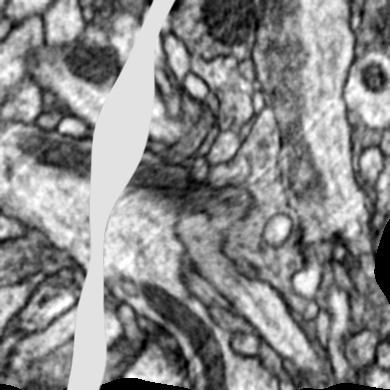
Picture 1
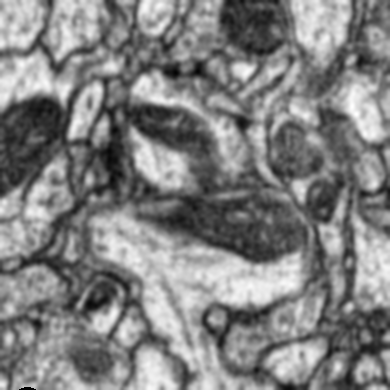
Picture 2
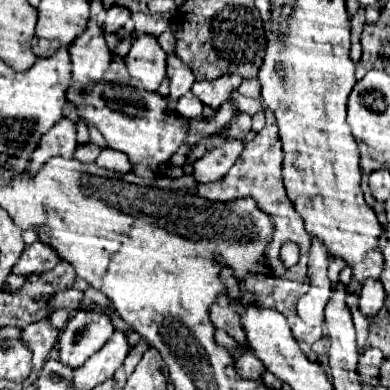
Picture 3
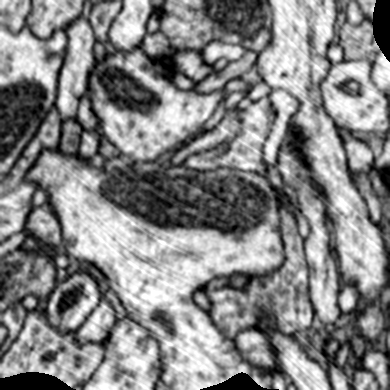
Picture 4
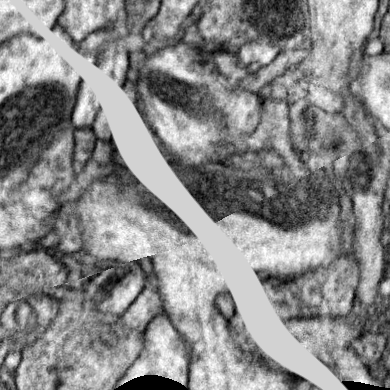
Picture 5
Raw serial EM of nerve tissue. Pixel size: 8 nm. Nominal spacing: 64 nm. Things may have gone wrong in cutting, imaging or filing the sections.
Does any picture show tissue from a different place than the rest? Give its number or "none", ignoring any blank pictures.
none

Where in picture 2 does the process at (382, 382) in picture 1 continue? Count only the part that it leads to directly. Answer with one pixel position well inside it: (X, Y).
(368, 367)

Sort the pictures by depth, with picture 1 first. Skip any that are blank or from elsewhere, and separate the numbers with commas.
1, 3, 4, 5, 2

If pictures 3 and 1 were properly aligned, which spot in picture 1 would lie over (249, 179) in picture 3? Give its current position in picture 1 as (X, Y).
(253, 159)

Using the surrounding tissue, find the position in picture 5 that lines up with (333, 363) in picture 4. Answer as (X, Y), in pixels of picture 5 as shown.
(371, 349)

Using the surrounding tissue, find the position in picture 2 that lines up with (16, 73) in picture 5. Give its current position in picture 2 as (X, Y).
(3, 93)

